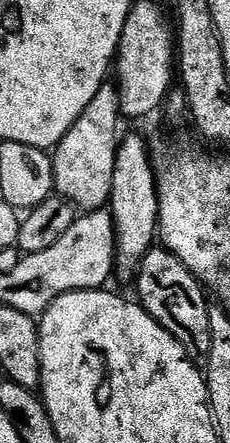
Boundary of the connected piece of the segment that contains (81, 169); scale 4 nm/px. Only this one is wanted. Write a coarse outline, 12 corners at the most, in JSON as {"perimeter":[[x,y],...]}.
{"perimeter":[[107,83],[52,153],[57,196],[82,211],[110,200],[120,144]]}

